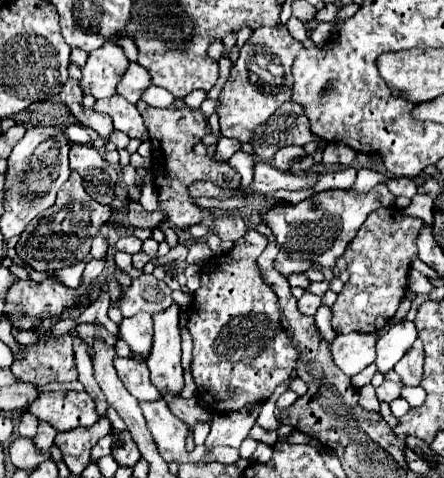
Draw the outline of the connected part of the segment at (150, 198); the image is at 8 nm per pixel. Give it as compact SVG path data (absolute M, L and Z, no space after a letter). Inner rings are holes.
M147 184L142 188L139 202L146 211L154 211L158 208L157 194L154 185Z

